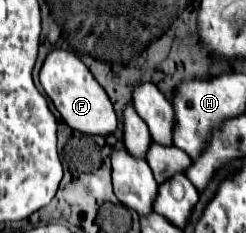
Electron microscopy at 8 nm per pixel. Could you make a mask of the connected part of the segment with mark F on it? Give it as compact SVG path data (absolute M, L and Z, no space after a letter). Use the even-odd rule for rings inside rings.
M69 50L49 52L39 74L39 82L69 128L89 136L111 136L117 130L117 114L113 110L109 96L105 96L101 84L93 80L89 68L85 68L85 64L73 52Z

